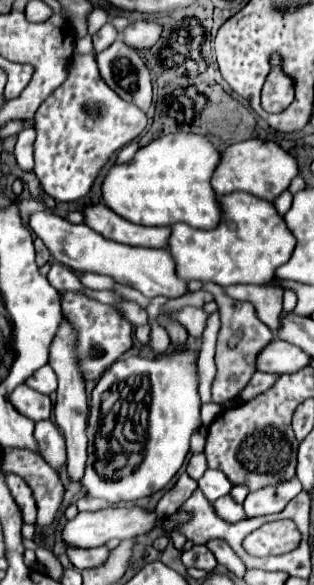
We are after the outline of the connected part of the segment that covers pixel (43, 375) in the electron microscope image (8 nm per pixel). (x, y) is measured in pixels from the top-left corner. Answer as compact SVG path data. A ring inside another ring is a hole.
M43 366L43 368L39 368L33 376L29 376L29 378L25 380L25 384L27 384L29 388L41 392L41 394L51 394L51 392L57 390L57 376L55 376L53 368Z

